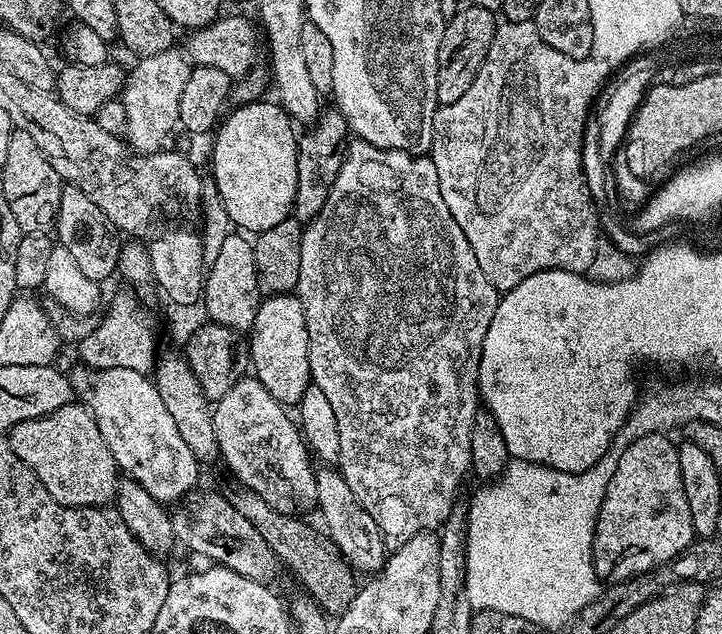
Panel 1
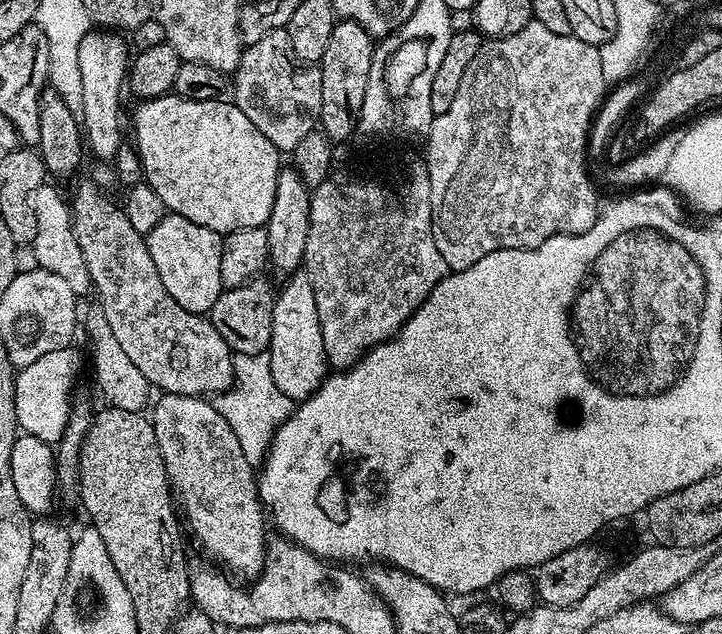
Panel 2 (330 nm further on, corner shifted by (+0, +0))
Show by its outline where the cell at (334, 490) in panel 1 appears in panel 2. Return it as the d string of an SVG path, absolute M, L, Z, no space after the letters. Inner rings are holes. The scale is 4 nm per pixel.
M88 178L84 180L76 189L73 190L72 196L70 192L70 211L72 214L72 229L74 230L74 238L78 238L78 246L82 246L82 258L86 258L86 270L90 270L90 278L92 279L92 288L96 292L99 306L106 314L106 319L110 322L110 328L114 335L118 338L118 344L122 348L123 353L134 362L134 366L138 366L142 374L148 380L149 385L153 389L160 388L161 393L173 392L174 394L182 394L183 396L199 396L201 398L211 397L213 394L219 394L227 391L233 385L235 378L235 366L233 364L234 353L231 348L226 346L226 342L222 338L222 334L218 334L218 330L214 330L211 319L205 318L201 313L191 312L182 306L178 306L178 302L174 302L174 298L170 298L170 294L166 290L166 286L162 286L162 278L158 278L158 270L154 267L154 258L150 258L150 250L148 249L148 241L145 237L138 234L138 230L134 230L134 226L130 226L130 218L126 218L123 207L119 203L116 204L112 200L107 200L105 193L96 183L95 179Z

